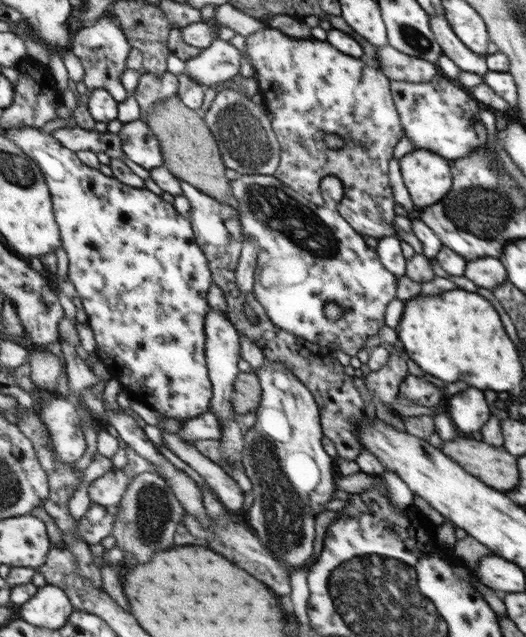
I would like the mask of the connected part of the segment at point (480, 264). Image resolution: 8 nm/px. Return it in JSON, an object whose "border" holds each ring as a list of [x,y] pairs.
{"border":[[[478,258],[474,262],[467,261],[463,276],[477,287],[493,290],[508,281],[506,270],[498,258]]]}

